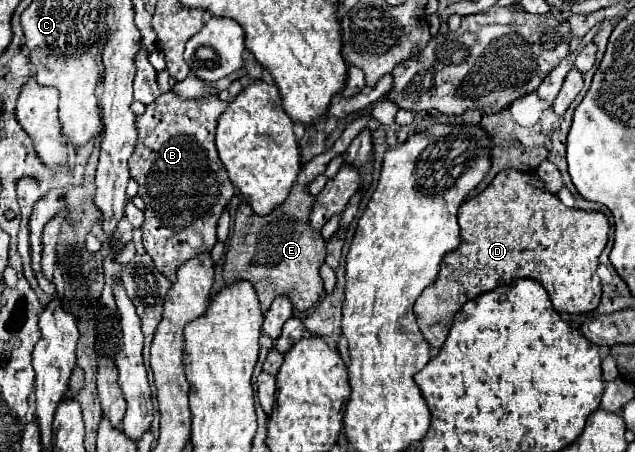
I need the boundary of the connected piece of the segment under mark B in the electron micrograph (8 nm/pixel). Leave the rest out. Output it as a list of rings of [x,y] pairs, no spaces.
[[[168,91],[136,117],[140,137],[128,167],[132,179],[140,185],[138,195],[146,199],[142,241],[154,265],[170,281],[174,281],[178,265],[198,253],[212,251],[218,219],[234,195],[234,185],[214,145],[216,121],[226,107],[228,101],[216,95],[182,99]]]

